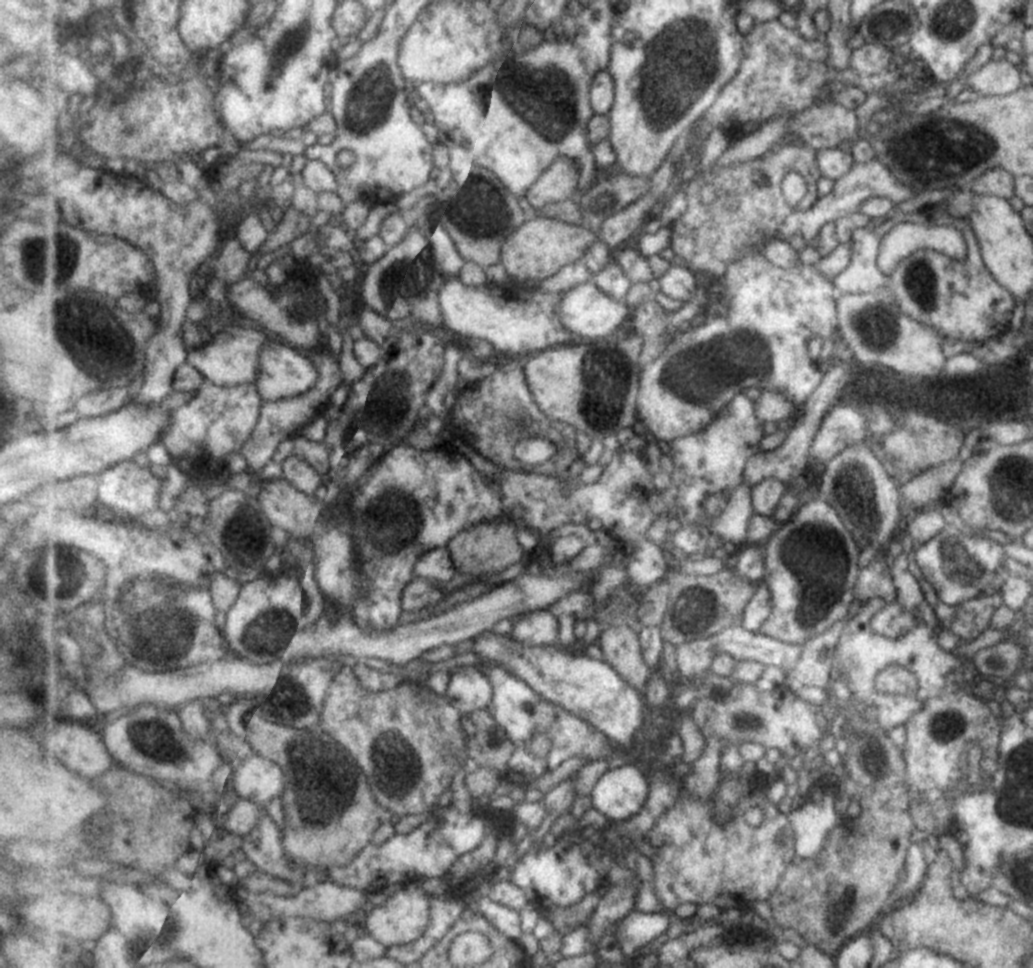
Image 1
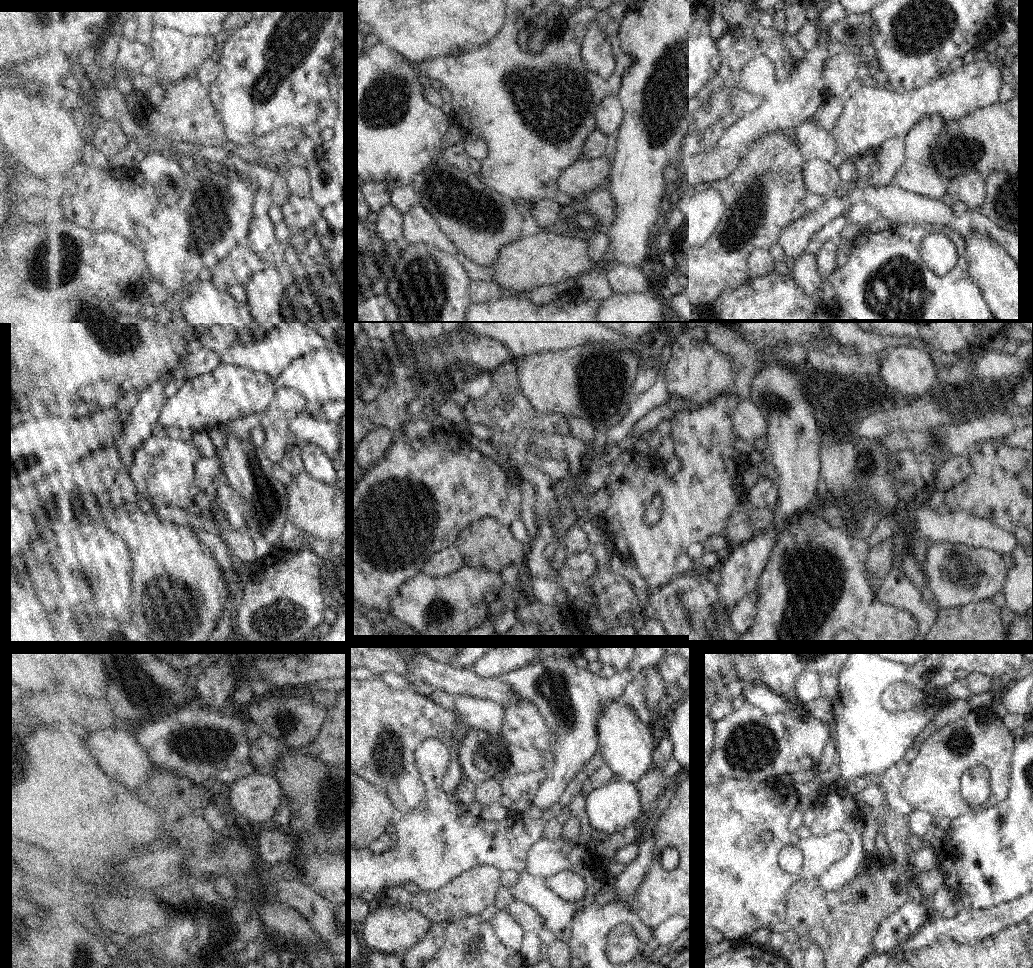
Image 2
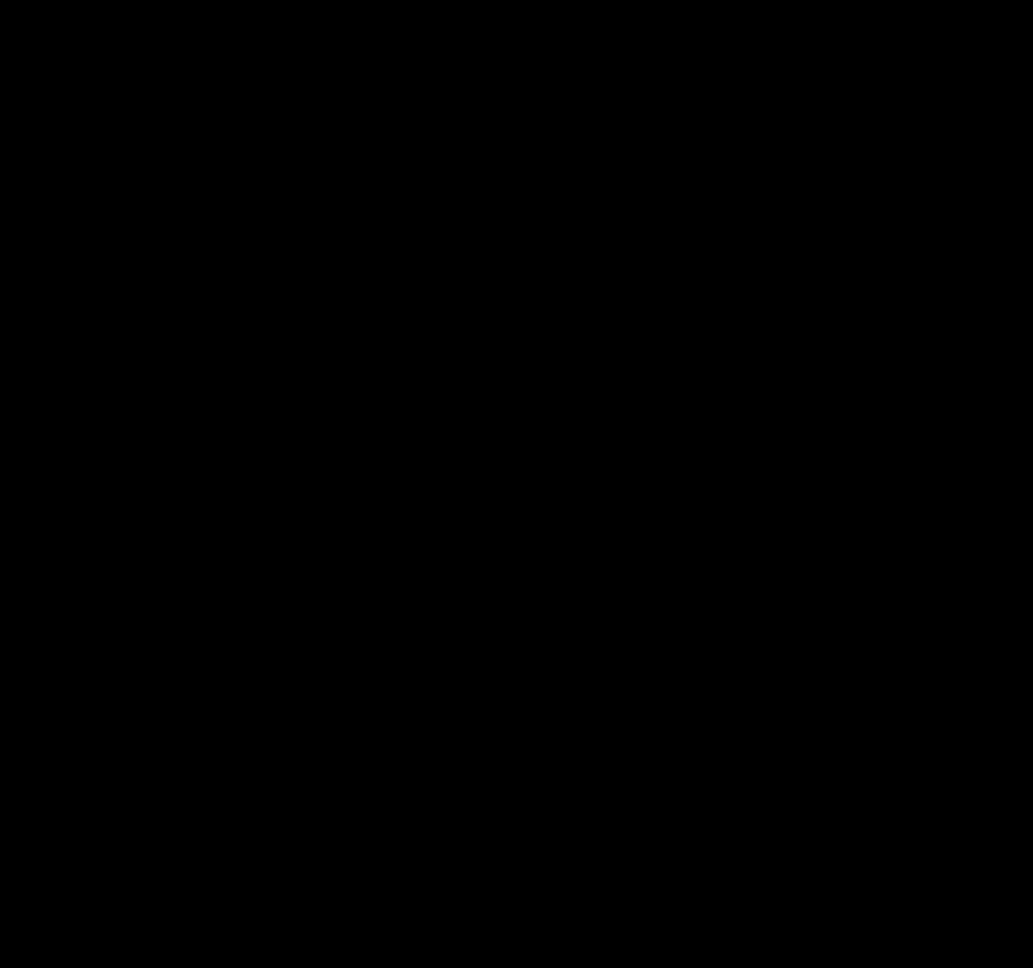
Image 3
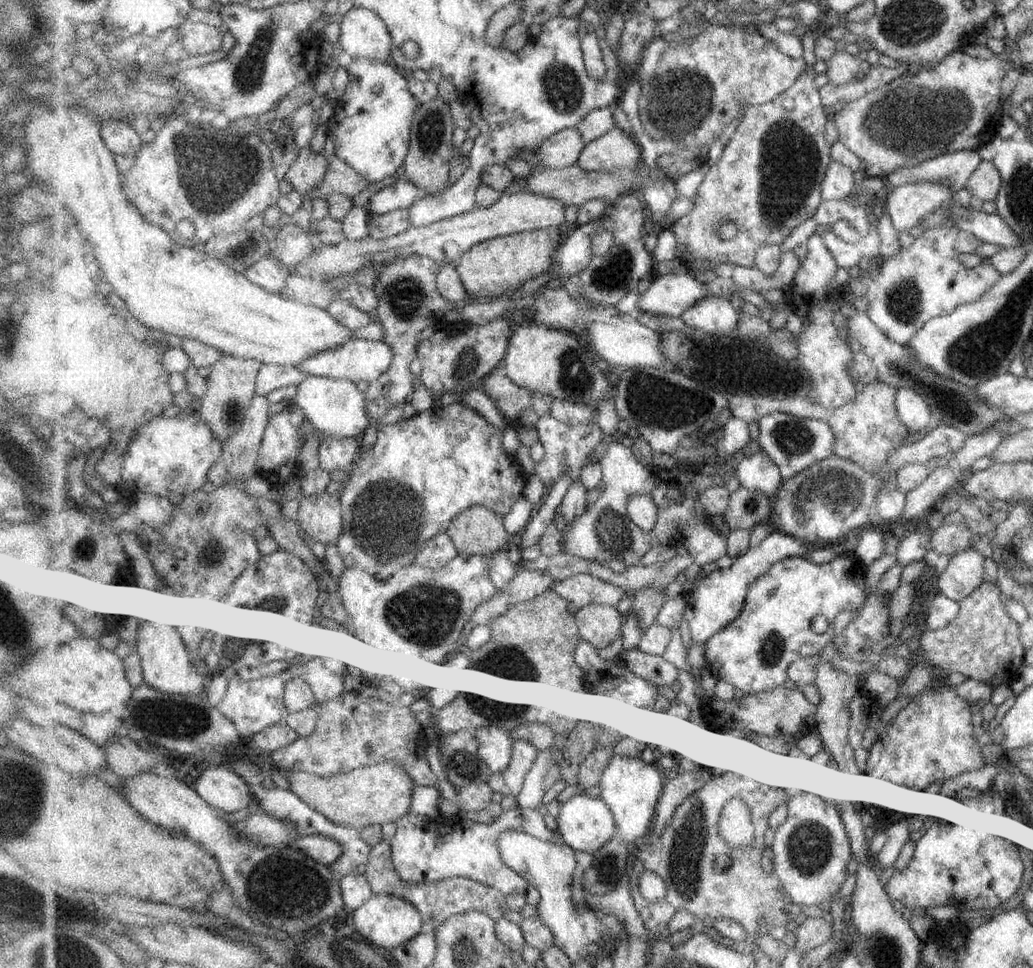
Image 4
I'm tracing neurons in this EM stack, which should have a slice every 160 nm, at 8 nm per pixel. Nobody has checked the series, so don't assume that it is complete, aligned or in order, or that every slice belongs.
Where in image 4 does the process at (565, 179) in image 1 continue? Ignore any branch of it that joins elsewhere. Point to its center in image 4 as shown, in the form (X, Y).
(617, 150)

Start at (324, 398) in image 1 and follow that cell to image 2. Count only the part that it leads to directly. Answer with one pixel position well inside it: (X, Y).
(288, 405)

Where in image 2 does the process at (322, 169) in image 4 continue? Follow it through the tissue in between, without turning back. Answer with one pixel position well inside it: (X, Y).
(301, 213)

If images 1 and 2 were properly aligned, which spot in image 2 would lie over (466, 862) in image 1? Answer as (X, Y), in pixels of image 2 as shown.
(467, 877)

